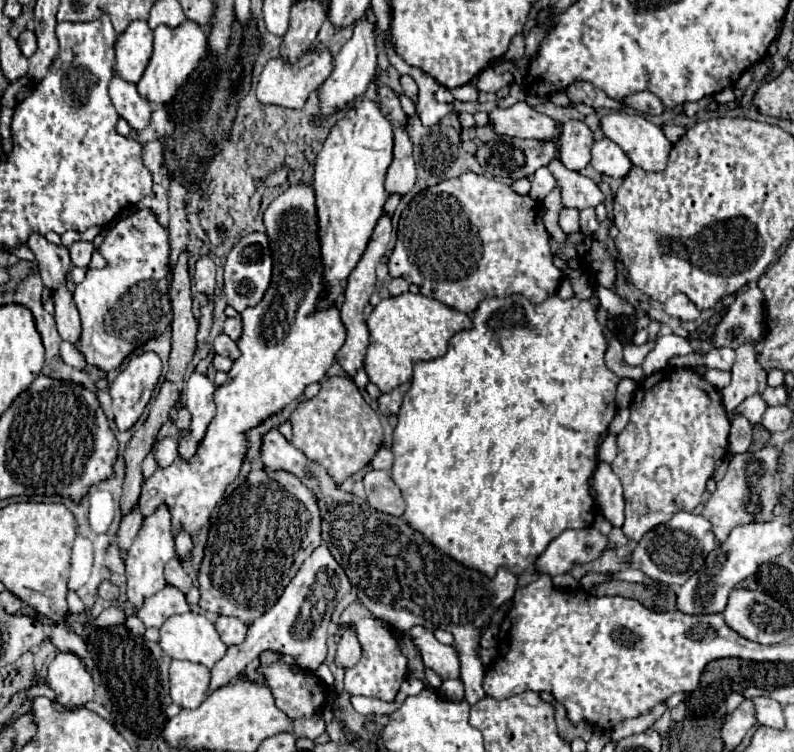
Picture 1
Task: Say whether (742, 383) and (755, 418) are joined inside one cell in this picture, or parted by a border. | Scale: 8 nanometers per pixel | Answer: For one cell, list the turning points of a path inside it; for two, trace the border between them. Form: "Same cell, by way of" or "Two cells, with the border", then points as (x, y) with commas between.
Two cells, with the border (728, 413), (733, 412), (749, 396), (761, 395)

